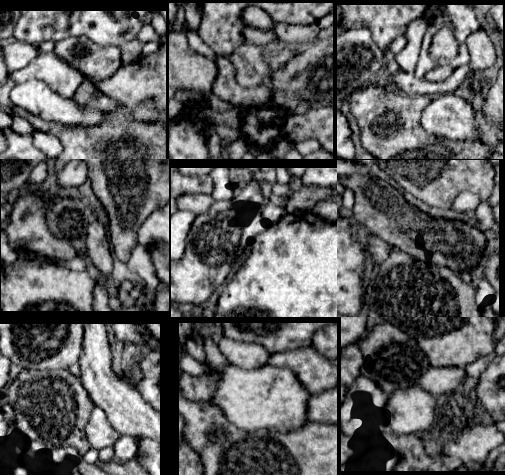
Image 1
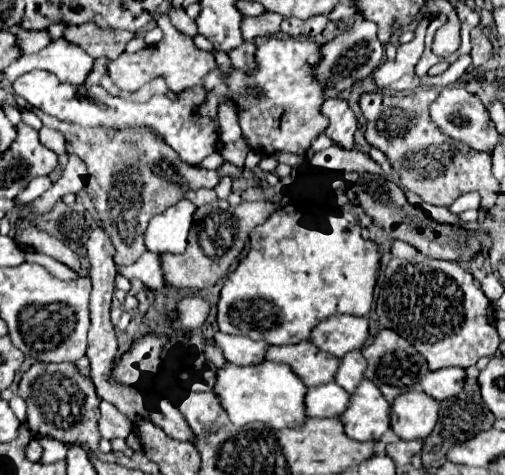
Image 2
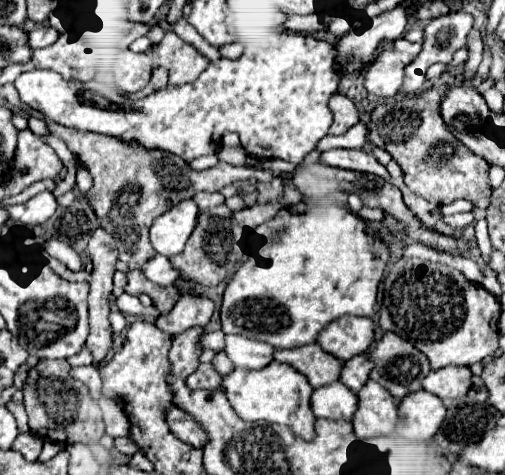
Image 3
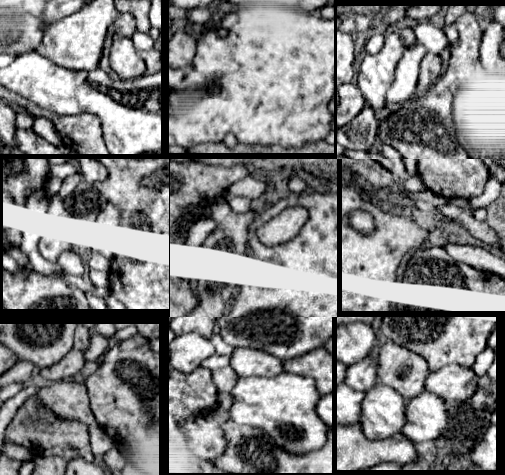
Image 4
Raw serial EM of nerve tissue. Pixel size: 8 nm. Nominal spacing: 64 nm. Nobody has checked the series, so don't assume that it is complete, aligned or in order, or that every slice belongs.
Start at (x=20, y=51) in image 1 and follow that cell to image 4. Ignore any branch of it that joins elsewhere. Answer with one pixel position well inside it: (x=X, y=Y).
(x=61, y=6)

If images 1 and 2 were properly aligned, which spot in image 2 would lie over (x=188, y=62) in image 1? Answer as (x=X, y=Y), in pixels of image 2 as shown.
(x=192, y=59)

